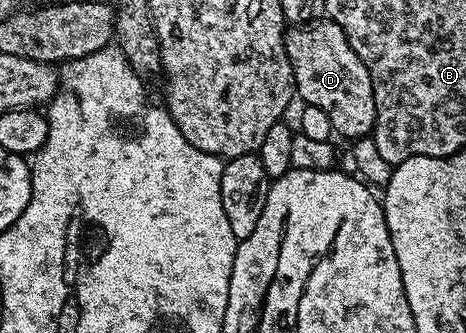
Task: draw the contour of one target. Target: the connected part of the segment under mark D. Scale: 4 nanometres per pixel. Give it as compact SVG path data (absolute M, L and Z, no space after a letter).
M319 18L313 24L294 26L286 34L286 53L288 62L292 66L294 75L294 91L297 99L303 105L311 104L316 110L324 110L328 114L328 122L332 122L337 135L347 136L350 142L355 142L362 137L369 137L374 130L376 118L376 102L374 101L374 83L356 50L348 42L344 30L336 21L329 18Z

